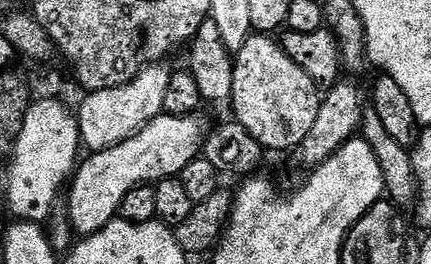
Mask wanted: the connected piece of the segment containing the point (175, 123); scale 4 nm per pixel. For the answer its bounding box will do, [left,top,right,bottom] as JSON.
[68,115,204,238]

